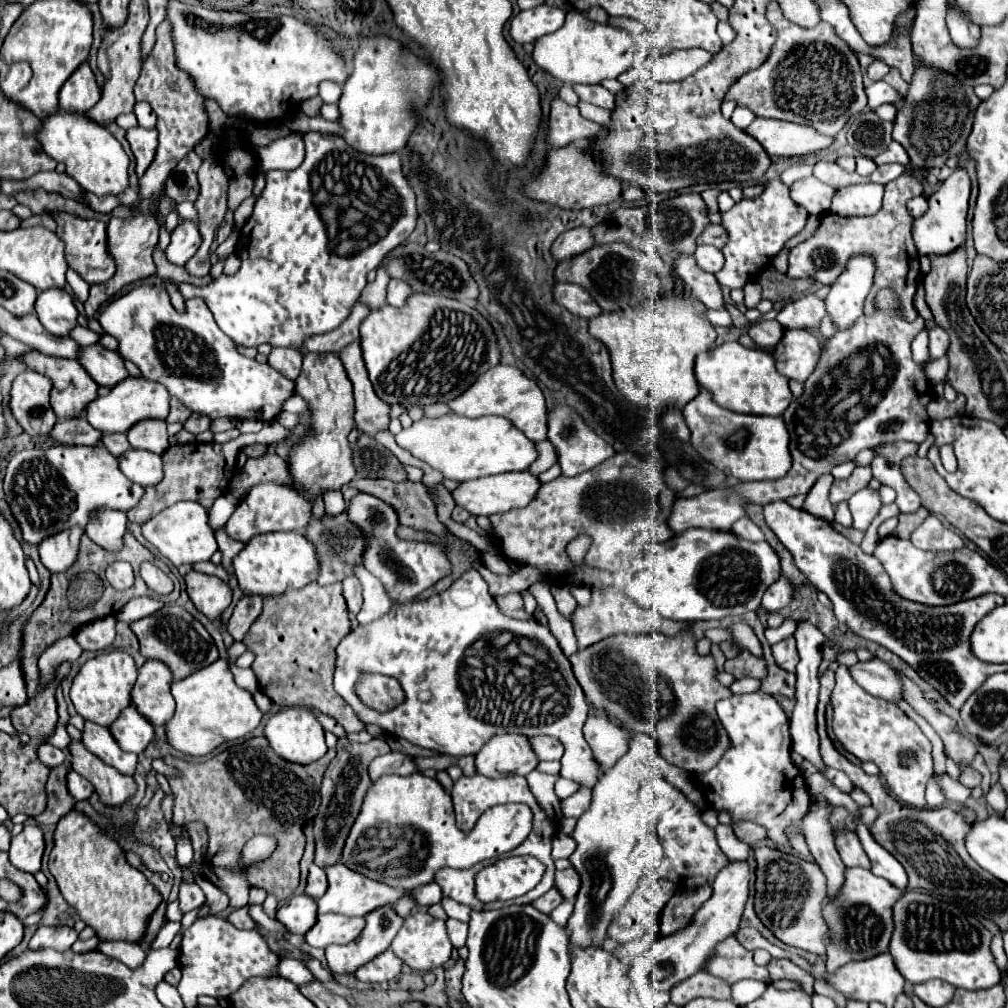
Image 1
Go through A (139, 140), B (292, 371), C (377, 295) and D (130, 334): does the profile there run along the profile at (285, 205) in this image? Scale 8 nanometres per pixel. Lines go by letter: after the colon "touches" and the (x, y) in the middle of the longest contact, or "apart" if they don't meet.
A: apart
B: touches (287, 346)
C: touches (362, 290)
D: touches (213, 317)

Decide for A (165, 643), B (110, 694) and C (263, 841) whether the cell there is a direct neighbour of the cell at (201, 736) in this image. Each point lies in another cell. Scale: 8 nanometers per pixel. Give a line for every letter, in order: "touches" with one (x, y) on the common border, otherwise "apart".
A: touches (197, 670)
B: apart
C: apart

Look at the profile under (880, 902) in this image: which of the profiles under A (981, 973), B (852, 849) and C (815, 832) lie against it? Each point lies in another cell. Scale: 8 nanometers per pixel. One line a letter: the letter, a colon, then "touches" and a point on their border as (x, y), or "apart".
A: touches (893, 919)
B: touches (860, 867)
C: touches (841, 889)

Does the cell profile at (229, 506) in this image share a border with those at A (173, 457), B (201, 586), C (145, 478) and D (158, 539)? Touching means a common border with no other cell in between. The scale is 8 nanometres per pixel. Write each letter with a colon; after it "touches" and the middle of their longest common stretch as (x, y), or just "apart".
A: touches (216, 498)
B: apart
C: apart
D: touches (208, 522)

